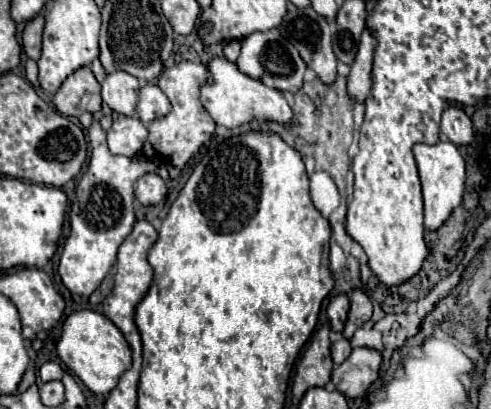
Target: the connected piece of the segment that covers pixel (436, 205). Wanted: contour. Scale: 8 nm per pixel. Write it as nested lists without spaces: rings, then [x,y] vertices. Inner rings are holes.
[[[439,140],[437,144],[415,144],[413,156],[417,160],[417,170],[423,188],[425,200],[425,228],[437,230],[449,214],[461,204],[465,190],[465,160],[459,154],[457,146],[449,140]]]

